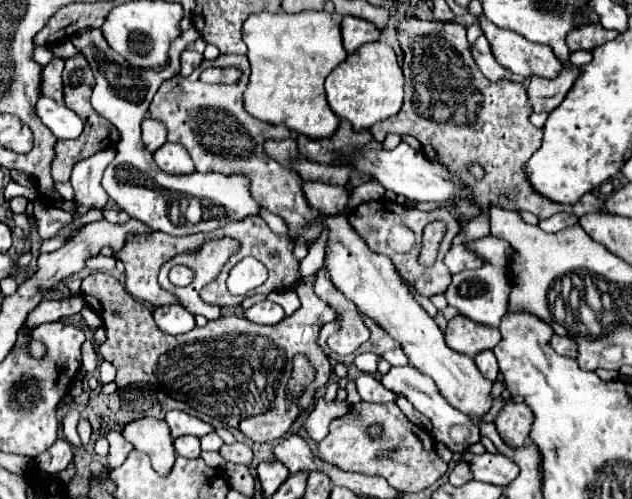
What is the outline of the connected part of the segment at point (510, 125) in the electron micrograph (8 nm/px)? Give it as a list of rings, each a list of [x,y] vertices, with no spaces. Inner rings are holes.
[[[418,18],[396,20],[398,40],[404,52],[404,106],[398,116],[382,120],[370,128],[376,142],[382,142],[388,132],[410,134],[422,144],[424,156],[444,162],[467,186],[474,188],[478,206],[484,214],[498,206],[504,210],[528,210],[540,220],[560,210],[584,216],[590,212],[604,212],[604,200],[592,192],[582,196],[580,204],[562,206],[538,196],[528,180],[523,167],[542,140],[542,130],[530,124],[532,108],[528,104],[524,84],[508,80],[490,82],[470,56],[466,28],[458,22],[424,22]],[[470,164],[484,168],[484,178],[474,178],[468,170]]]

